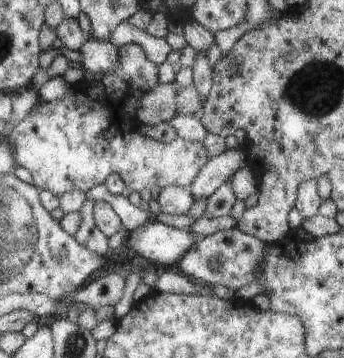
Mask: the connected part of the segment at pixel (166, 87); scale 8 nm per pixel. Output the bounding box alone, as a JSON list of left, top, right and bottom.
[138,81,180,126]

